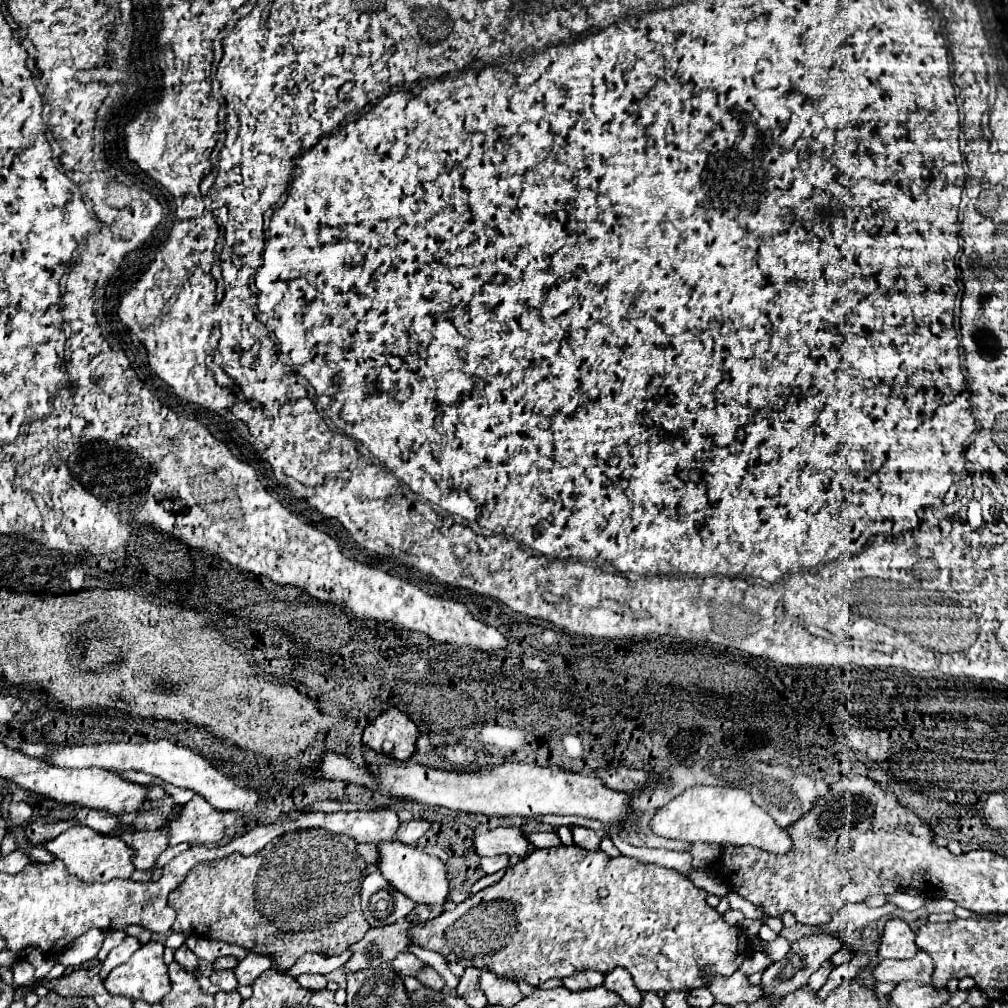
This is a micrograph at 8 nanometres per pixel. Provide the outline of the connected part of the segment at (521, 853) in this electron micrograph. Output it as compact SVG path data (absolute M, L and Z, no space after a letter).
M495 828L475 834L475 852L479 856L507 854L521 860L531 854L531 842L519 828Z

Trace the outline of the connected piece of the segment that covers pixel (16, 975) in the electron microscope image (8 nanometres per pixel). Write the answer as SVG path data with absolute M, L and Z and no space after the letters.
M20 960L12 968L13 982L16 986L26 984L34 975L34 967L26 960Z

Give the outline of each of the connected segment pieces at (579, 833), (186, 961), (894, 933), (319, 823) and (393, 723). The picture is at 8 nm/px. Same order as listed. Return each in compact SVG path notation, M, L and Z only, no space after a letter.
M573 826L571 828L573 832L573 840L577 846L589 850L589 852L595 852L599 850L599 844L601 844L601 832L595 832L591 828L583 828L583 826Z
M181 946L181 948L175 950L175 962L177 962L179 966L183 966L187 972L199 976L199 972L197 972L197 970L199 970L199 960L197 960L197 956L195 956L191 950L187 950L185 946Z
M889 920L885 924L885 932L881 938L881 946L877 950L879 960L895 958L895 960L907 960L917 954L915 944L915 932L905 924L903 920Z
M393 810L375 812L305 812L295 820L295 828L323 828L335 834L347 834L357 844L381 844L393 838L399 818Z
M389 708L363 732L363 746L387 754L393 760L407 760L415 752L417 726L401 710Z

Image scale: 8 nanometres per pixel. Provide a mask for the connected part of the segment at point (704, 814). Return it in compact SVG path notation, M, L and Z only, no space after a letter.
M719 786L687 788L683 794L675 796L667 806L663 806L661 810L655 812L655 816L651 818L651 830L657 836L665 836L665 838L673 838L673 840L715 842L719 846L743 846L743 844L747 844L747 846L755 846L755 848L775 852L775 854L787 854L793 848L793 842L791 842L787 830L777 826L775 820L765 810L761 810L745 790L739 790L739 788L719 788Z

